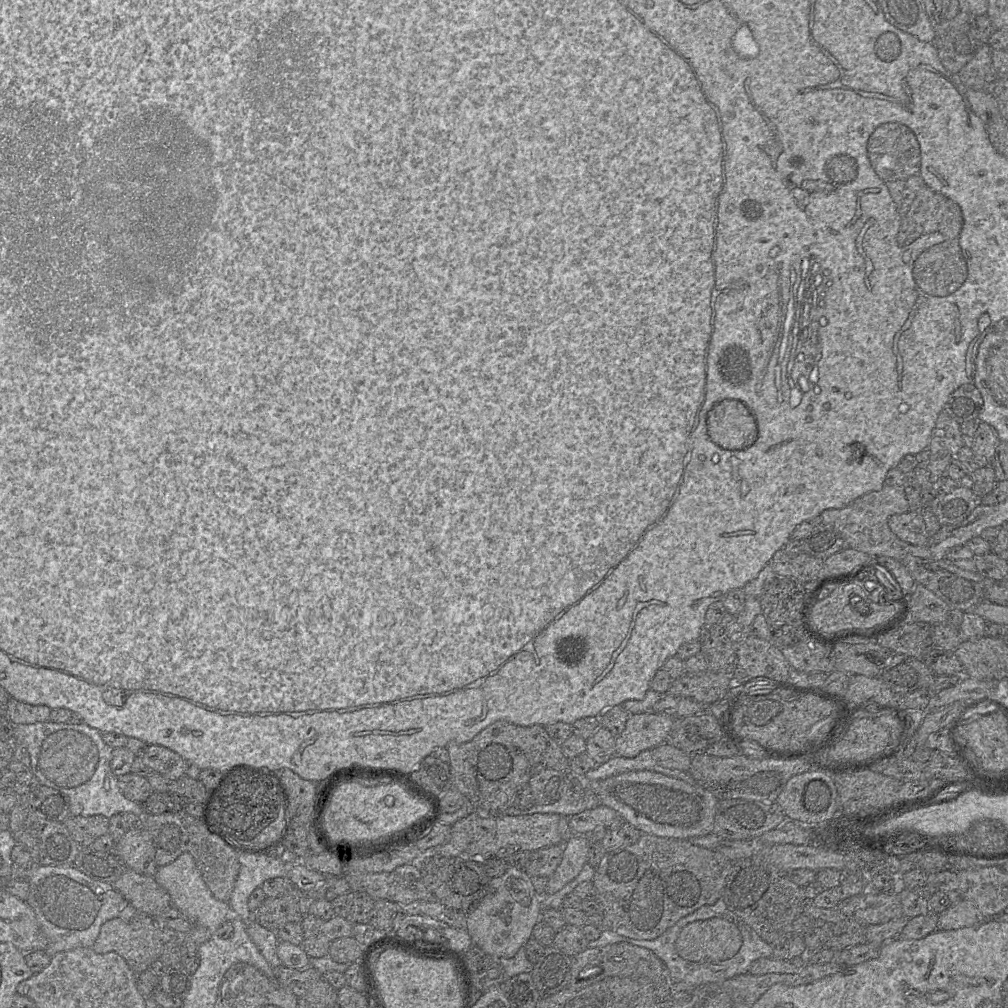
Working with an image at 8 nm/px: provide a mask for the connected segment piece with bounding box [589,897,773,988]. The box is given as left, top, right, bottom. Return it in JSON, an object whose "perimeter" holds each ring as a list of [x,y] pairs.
{"perimeter":[[[722,897],[713,905],[704,905],[681,918],[654,940],[636,940],[602,929],[600,937],[590,941],[589,947],[614,943],[629,943],[652,951],[665,963],[674,982],[683,981],[696,988],[746,974],[754,961],[773,955],[773,946],[732,913]]]}

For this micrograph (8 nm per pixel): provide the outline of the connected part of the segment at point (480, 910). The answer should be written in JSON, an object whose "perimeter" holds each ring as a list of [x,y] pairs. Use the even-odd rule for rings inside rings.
{"perimeter":[[[510,866],[500,877],[491,878],[489,893],[478,907],[467,915],[466,930],[473,945],[493,959],[512,958],[532,937],[536,923],[541,920],[543,895],[539,894],[526,871]]]}

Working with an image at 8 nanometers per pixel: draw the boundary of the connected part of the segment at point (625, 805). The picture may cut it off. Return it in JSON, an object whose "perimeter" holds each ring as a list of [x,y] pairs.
{"perimeter":[[[638,770],[591,781],[588,786],[598,796],[600,805],[615,810],[642,834],[688,840],[713,831],[718,799],[697,784],[650,770]]]}

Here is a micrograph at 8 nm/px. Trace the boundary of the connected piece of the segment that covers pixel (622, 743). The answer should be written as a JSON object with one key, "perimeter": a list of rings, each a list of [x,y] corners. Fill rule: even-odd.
{"perimeter":[[[666,713],[630,714],[623,732],[616,737],[615,755],[632,758],[668,741],[675,718]]]}

